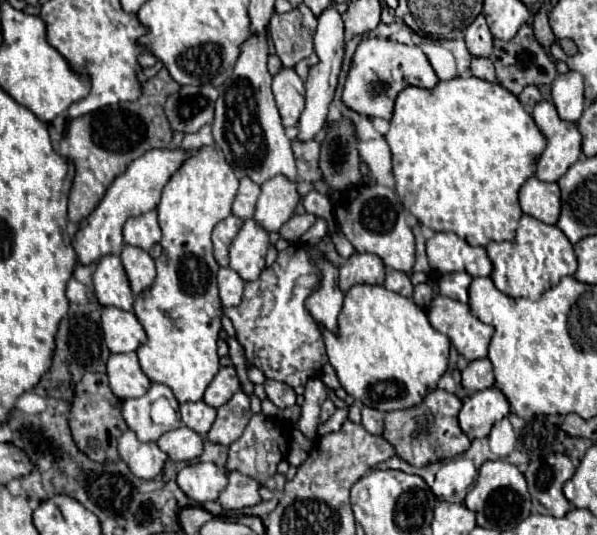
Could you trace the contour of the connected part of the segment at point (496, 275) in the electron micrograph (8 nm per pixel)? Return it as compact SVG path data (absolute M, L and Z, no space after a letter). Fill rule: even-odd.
M528 214L520 218L516 238L512 242L490 242L486 246L486 252L494 264L490 276L492 282L500 292L512 298L538 300L546 288L556 286L560 278L572 276L578 268L574 248L570 240L564 236L564 232L558 226L544 224Z

